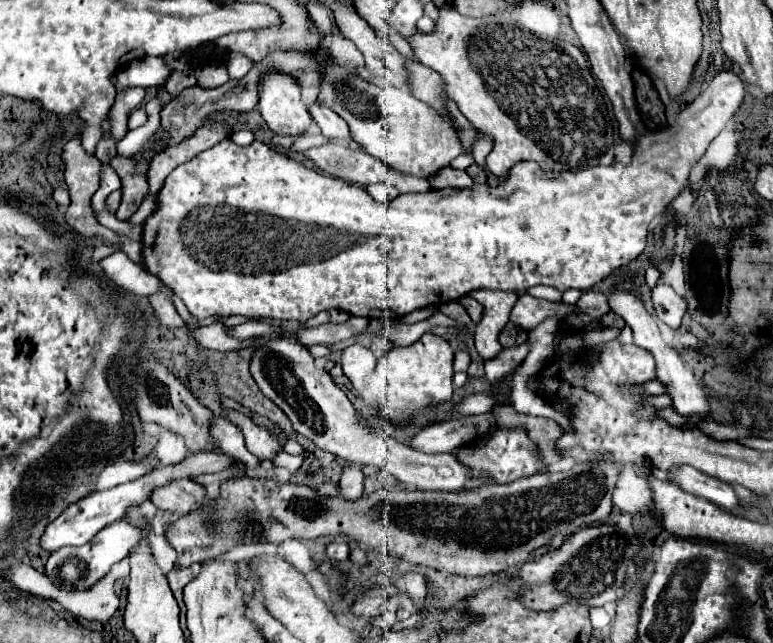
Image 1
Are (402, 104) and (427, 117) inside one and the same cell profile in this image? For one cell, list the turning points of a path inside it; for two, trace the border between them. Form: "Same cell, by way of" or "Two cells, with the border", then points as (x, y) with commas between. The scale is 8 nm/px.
Same cell, by way of (424, 113)

